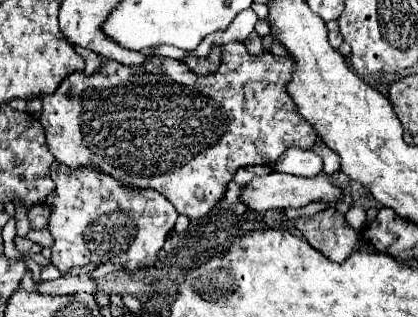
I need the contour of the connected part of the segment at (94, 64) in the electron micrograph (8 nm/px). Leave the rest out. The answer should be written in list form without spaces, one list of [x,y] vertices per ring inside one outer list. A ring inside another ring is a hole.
[[[75,47],[75,51],[85,59],[85,71],[83,71],[85,75],[91,75],[91,73],[95,73],[101,67],[101,57],[93,55],[93,51],[83,49],[83,47]]]

